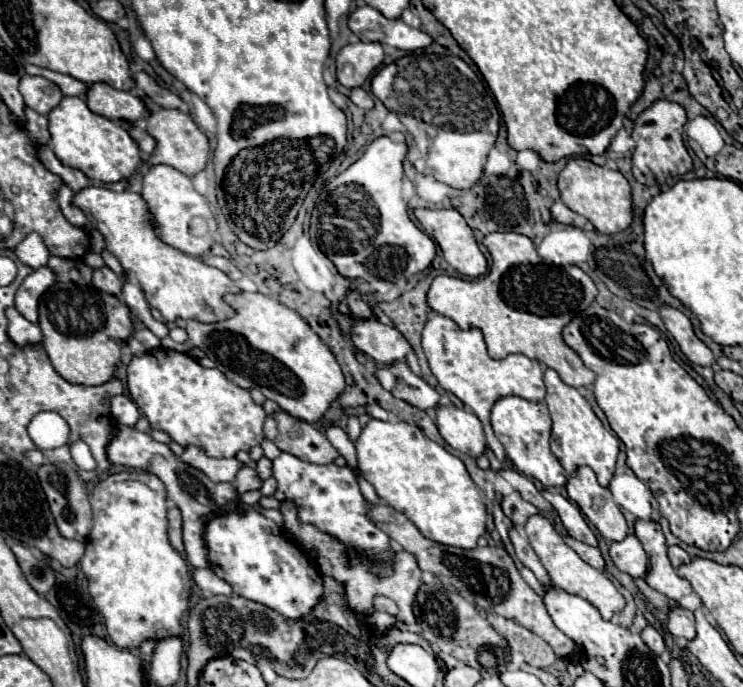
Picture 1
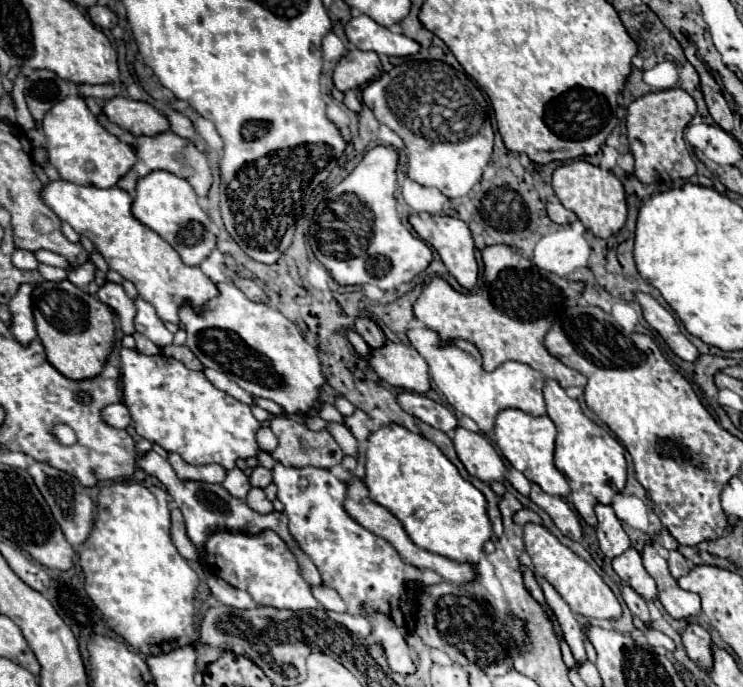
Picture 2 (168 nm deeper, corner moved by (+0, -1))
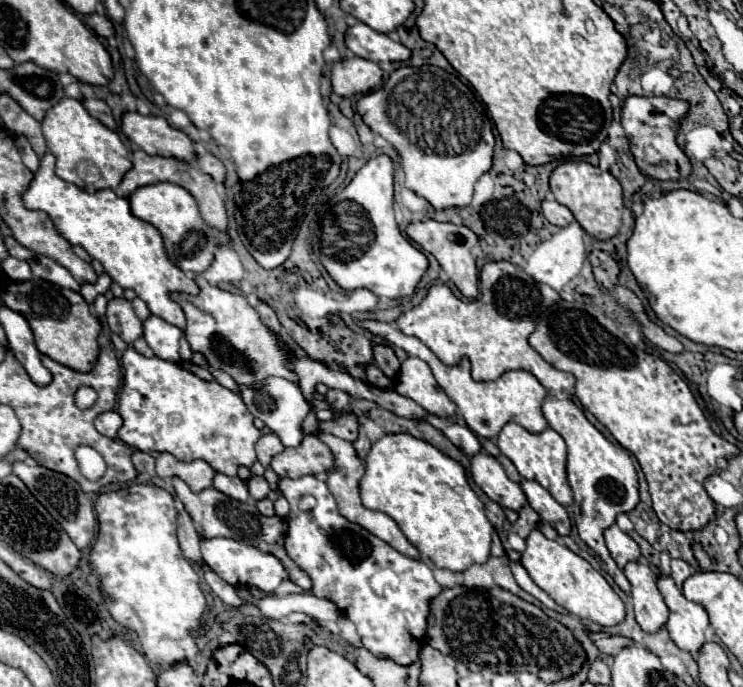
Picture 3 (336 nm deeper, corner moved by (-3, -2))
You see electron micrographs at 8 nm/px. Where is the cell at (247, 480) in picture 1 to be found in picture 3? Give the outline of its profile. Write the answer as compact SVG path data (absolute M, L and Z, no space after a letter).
M215 474L213 478L213 488L227 494L229 498L235 498L239 502L245 502L249 498L249 492L247 492L247 486L243 480L239 478L229 478L225 474Z

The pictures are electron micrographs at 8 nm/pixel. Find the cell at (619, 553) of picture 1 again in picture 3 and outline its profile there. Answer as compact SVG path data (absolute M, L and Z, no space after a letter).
M629 562L625 576L631 582L631 598L635 606L635 618L645 632L657 632L667 622L667 606L657 588L655 574L645 562Z

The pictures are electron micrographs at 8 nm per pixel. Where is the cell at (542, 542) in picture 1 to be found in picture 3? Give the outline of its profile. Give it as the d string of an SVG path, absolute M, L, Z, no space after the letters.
M531 530L527 548L521 554L521 564L541 590L545 590L559 606L579 616L581 620L589 620L599 626L615 626L625 620L623 600L615 594L609 582L587 560L573 554L567 546L545 538L541 530Z

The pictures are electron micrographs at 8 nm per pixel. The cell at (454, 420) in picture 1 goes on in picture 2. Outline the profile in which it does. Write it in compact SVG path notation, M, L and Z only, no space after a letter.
M456 427L452 443L456 447L458 459L464 463L470 475L478 477L480 481L504 481L504 463L496 449L482 433L468 431L464 427Z

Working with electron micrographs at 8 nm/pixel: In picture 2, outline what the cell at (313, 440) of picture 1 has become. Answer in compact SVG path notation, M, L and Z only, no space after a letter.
M276 415L270 419L270 429L274 431L274 435L278 437L278 447L272 451L272 457L284 465L292 465L292 467L322 467L322 469L332 469L334 465L338 465L344 457L342 449L338 447L338 443L334 441L334 437L328 431L312 431L308 429L300 419L296 417L288 417L288 415Z

